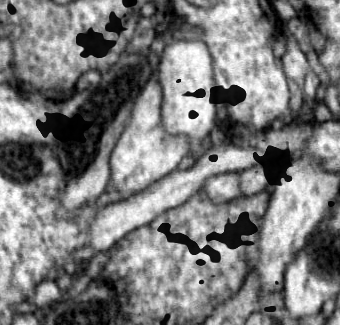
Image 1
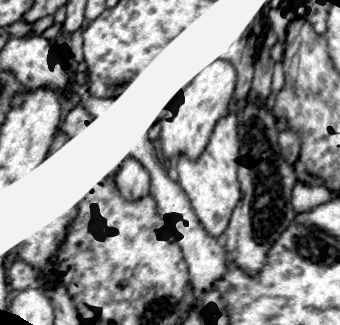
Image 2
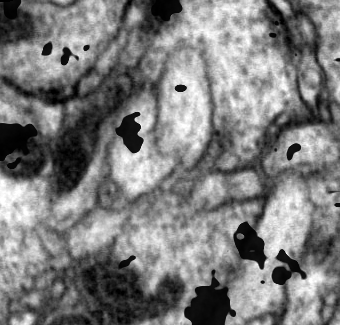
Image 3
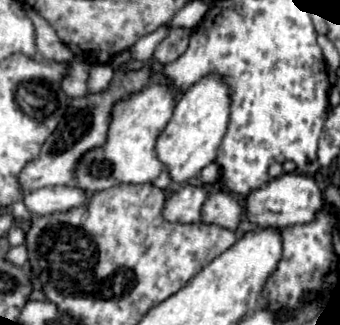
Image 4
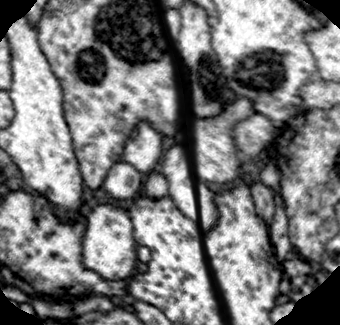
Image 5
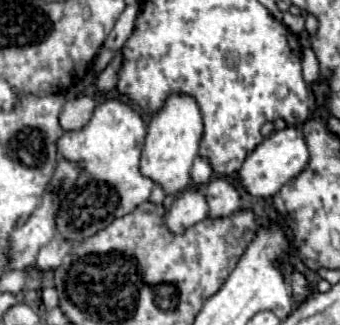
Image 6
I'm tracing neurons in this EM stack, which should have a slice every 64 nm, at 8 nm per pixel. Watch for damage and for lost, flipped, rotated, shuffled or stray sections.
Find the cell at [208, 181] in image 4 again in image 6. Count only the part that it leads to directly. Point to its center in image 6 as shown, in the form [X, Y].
[201, 172]

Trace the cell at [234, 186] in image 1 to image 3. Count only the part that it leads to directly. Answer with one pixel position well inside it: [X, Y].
[209, 192]

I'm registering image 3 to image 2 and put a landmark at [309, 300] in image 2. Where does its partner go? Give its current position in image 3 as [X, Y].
[8, 219]

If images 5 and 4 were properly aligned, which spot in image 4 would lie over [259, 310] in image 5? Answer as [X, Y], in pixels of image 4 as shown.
[261, 5]

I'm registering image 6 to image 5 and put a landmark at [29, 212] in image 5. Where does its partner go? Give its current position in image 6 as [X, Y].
[315, 237]

